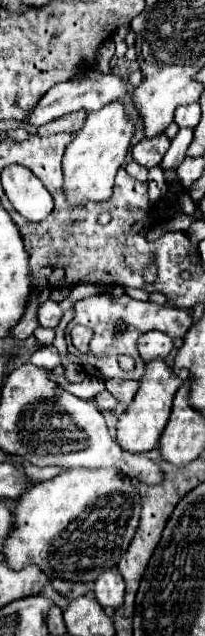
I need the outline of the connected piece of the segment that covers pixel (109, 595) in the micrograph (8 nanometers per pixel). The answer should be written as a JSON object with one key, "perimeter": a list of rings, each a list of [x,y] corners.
{"perimeter":[[[110,570],[110,572],[104,572],[102,576],[98,576],[98,580],[94,582],[94,596],[106,612],[112,612],[118,606],[122,606],[124,578],[120,576],[120,572]]]}

